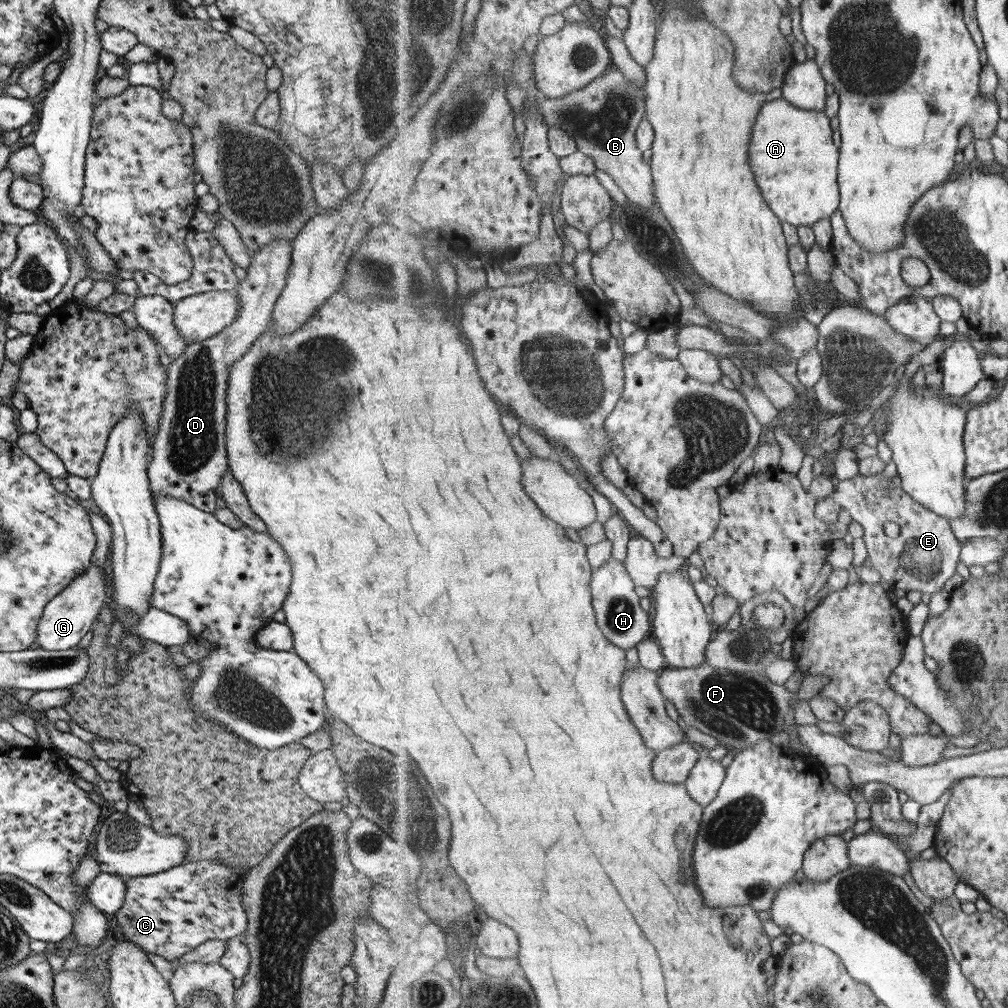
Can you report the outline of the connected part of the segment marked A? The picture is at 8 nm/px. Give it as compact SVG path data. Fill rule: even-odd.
M783 96L767 101L757 115L753 142L751 142L751 166L757 174L757 184L761 186L765 200L781 222L789 223L796 228L814 227L817 222L833 217L840 208L840 146L835 146L831 120L824 111L803 110L790 103Z

